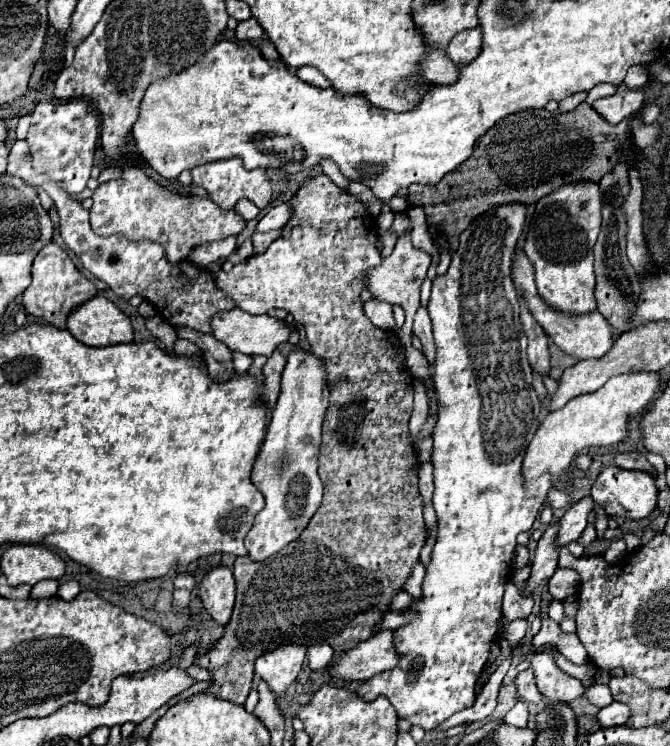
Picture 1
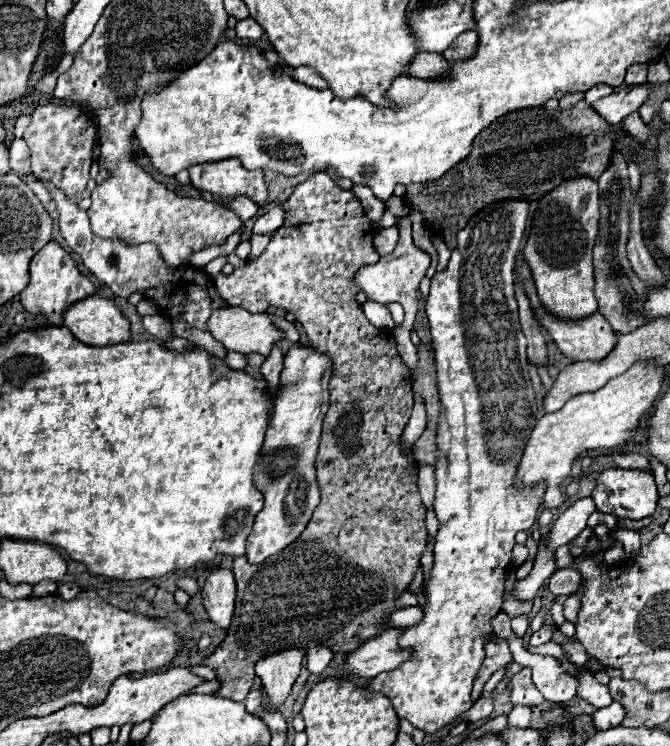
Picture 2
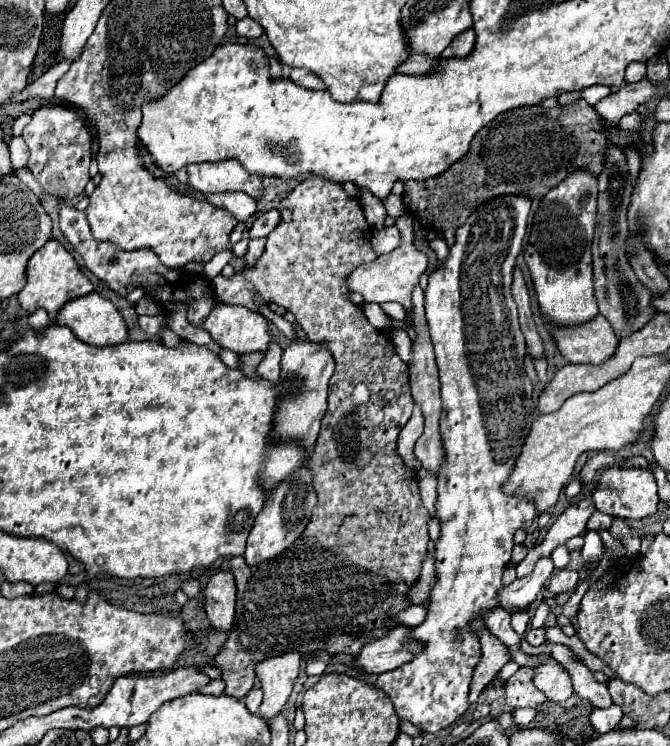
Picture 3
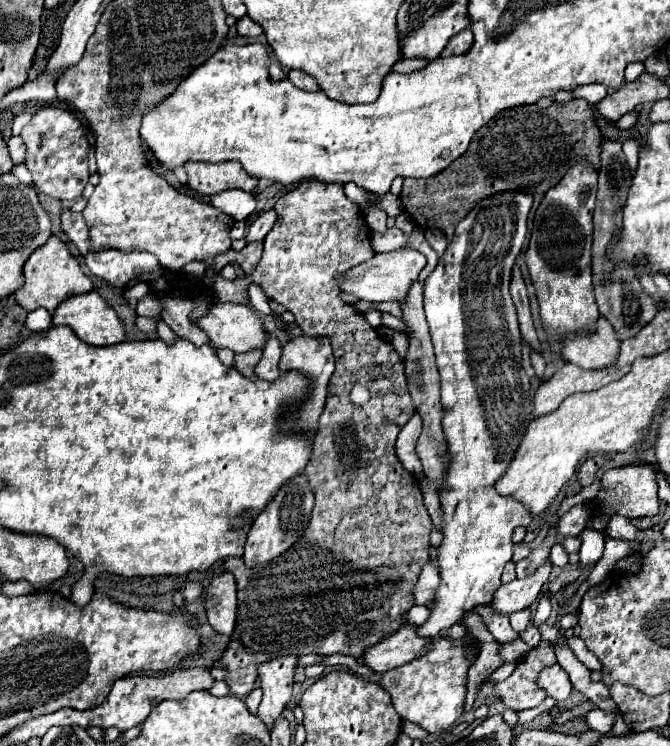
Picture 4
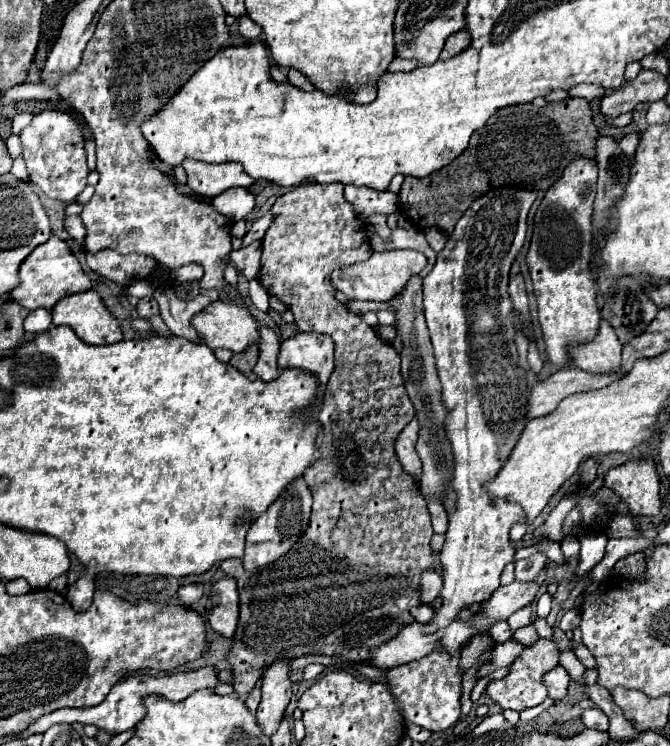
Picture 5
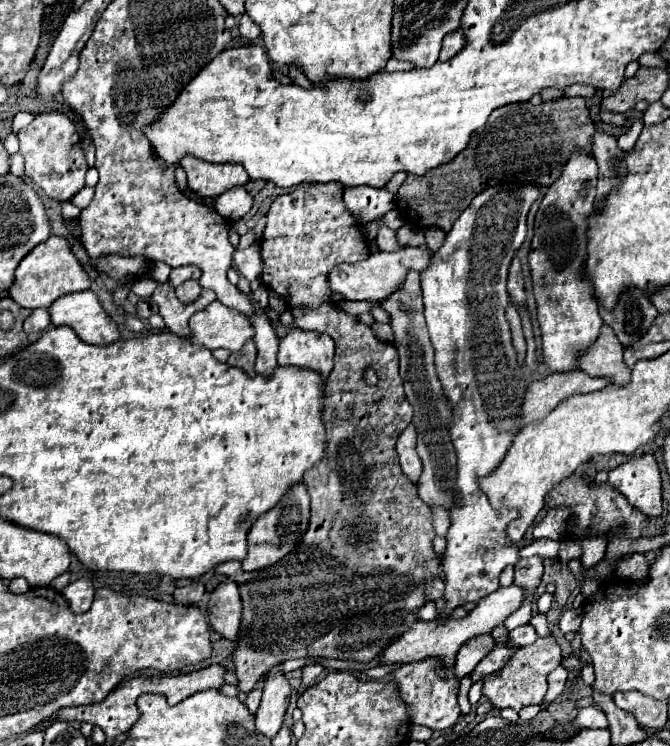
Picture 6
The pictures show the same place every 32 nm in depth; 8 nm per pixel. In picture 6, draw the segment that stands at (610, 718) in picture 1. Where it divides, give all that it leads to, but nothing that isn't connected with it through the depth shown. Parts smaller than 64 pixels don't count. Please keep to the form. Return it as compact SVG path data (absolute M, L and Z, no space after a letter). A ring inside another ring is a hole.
M594 706L590 708L582 708L580 714L576 716L574 720L576 726L580 728L608 728L608 720L606 720L606 714Z

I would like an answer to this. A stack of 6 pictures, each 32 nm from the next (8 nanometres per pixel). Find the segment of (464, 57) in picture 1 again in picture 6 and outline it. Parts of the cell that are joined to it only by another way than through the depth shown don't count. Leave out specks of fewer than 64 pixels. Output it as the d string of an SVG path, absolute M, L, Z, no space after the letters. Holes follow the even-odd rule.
M456 30L444 38L442 50L440 50L440 60L446 62L448 58L456 56L456 52L460 52L460 48L464 48L464 32Z

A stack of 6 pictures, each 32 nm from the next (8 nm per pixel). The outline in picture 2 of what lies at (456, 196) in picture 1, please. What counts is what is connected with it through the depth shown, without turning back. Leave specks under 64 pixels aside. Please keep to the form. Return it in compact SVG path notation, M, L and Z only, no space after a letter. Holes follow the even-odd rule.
M584 100L570 110L538 110L526 108L510 112L488 126L476 140L472 154L436 182L410 184L406 188L406 204L424 214L430 230L442 232L446 246L456 248L456 232L488 204L522 198L538 200L546 192L576 176L598 180L612 160L614 144L622 136L622 124L610 126Z

